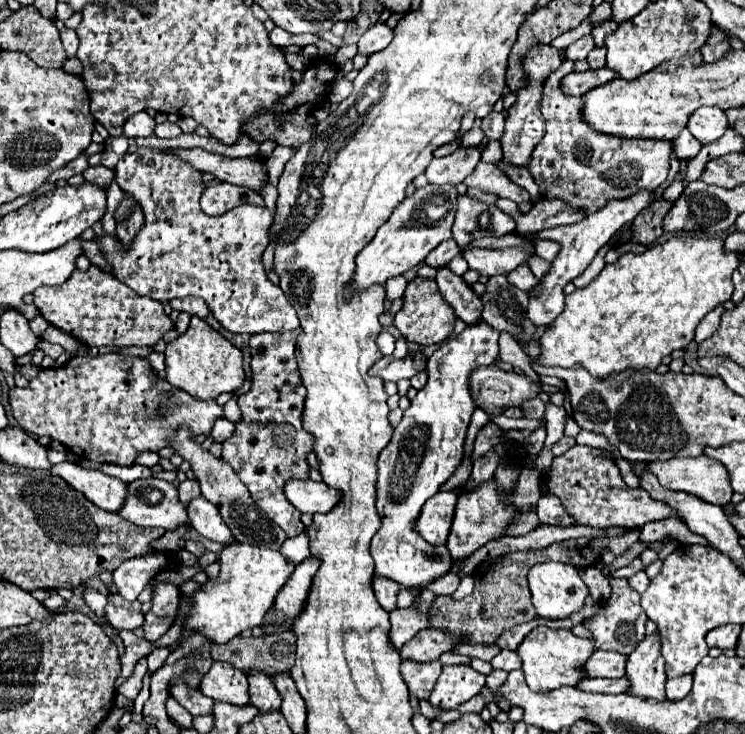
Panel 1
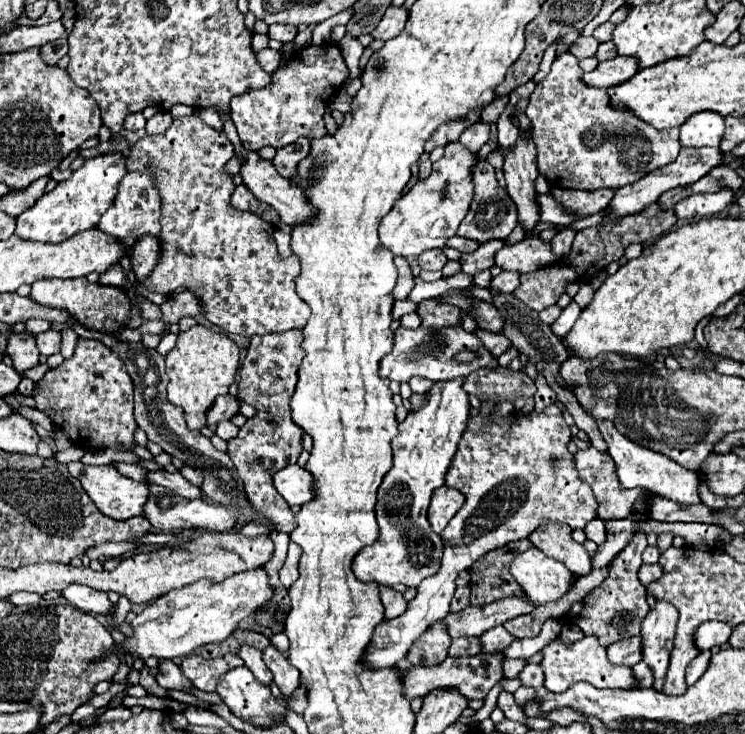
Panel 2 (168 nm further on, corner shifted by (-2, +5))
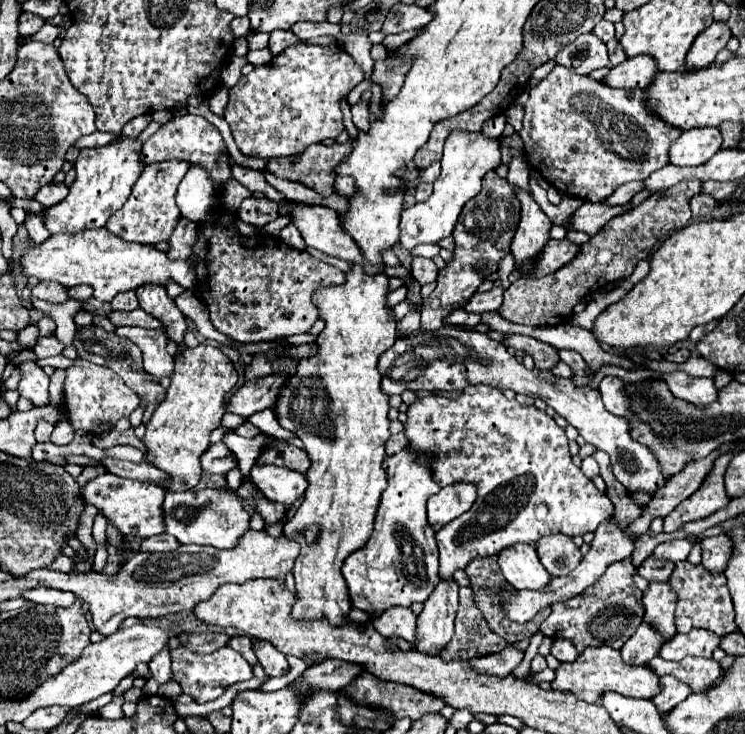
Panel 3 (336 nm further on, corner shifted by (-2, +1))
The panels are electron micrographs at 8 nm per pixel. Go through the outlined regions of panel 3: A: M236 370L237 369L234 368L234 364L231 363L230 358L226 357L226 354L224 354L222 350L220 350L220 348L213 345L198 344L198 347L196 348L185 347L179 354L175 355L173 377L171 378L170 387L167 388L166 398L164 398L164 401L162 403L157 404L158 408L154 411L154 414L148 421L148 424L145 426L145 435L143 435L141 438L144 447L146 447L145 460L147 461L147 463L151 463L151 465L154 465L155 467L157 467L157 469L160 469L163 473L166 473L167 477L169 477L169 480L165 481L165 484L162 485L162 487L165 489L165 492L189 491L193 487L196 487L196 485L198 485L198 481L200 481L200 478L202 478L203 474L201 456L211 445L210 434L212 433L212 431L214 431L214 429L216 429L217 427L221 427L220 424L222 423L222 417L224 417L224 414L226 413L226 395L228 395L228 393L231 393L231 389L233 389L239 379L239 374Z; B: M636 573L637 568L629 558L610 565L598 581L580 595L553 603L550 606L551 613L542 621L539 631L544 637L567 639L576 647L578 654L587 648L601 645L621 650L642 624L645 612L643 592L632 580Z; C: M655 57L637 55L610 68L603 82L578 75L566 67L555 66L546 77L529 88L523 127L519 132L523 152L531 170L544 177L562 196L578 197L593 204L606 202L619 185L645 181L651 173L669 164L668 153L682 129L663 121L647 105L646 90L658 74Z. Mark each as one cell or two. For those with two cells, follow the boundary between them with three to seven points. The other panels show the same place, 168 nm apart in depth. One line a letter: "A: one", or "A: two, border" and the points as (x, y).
A: one
B: one
C: two, border (602, 82), (614, 87), (636, 87), (644, 90)

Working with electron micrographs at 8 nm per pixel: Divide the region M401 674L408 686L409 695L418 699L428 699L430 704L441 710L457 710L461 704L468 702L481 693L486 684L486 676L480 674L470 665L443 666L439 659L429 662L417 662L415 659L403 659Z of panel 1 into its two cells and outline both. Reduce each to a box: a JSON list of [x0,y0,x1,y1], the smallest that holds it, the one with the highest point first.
[[401,659,443,699],[428,665,486,710]]

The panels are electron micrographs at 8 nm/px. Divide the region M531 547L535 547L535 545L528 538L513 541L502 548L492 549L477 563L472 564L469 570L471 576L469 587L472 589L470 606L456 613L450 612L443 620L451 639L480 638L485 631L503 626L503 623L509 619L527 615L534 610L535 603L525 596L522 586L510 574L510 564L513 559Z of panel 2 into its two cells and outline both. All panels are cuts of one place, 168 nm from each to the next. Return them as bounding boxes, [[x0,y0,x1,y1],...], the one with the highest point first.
[[470,539,535,606],[443,596,535,638]]

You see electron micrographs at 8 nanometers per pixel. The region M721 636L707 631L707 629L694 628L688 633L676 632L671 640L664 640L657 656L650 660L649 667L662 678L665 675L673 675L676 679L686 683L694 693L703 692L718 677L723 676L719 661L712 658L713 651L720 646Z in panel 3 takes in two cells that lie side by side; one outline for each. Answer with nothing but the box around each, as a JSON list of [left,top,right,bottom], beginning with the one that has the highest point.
[[657,628,721,662],[649,656,723,693]]

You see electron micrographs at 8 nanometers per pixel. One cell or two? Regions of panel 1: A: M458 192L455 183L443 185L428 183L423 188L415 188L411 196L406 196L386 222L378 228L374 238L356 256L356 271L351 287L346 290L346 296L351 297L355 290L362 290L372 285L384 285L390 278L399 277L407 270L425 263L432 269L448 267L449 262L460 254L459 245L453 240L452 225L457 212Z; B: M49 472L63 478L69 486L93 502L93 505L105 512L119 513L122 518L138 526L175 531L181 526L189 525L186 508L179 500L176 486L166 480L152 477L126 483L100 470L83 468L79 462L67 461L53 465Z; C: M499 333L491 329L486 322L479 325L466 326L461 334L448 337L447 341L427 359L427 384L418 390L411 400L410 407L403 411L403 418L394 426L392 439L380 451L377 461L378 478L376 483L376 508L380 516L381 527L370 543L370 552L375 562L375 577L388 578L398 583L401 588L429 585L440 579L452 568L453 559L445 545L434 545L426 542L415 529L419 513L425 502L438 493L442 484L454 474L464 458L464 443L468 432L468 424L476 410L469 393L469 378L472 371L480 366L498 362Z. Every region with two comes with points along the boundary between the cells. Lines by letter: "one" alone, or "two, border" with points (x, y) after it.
A: two, border (452, 239), (444, 240), (438, 244), (423, 260), (424, 262)
B: two, border (128, 483), (126, 500), (119, 513)
C: one

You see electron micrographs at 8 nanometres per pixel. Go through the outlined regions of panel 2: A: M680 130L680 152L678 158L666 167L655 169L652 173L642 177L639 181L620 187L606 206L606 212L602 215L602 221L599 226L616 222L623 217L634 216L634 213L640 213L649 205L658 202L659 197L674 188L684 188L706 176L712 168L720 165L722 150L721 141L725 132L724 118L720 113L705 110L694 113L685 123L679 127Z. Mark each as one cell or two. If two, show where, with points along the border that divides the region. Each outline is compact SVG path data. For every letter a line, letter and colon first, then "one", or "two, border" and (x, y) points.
A: two, border (719, 147), (700, 147), (681, 148)

